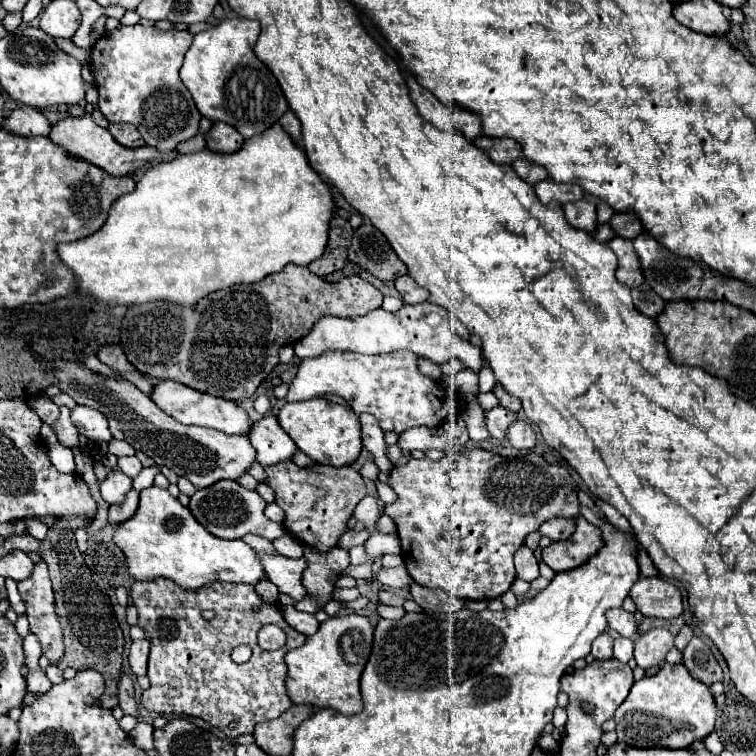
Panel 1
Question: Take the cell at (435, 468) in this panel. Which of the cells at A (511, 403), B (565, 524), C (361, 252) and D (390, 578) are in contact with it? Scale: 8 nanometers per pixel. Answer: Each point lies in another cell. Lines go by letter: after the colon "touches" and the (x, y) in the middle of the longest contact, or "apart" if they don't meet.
A: apart
B: touches (554, 517)
C: apart
D: touches (408, 572)

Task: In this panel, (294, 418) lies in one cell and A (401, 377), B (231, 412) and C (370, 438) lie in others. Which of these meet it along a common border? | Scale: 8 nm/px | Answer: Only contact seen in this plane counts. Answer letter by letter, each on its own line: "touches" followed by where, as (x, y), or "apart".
A: touches (305, 399)
B: apart
C: touches (360, 431)

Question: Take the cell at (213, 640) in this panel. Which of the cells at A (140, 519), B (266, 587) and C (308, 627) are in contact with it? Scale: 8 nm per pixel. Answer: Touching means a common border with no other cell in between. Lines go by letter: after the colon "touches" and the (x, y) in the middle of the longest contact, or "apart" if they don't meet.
A: touches (193, 589)
B: touches (262, 599)
C: touches (288, 624)

